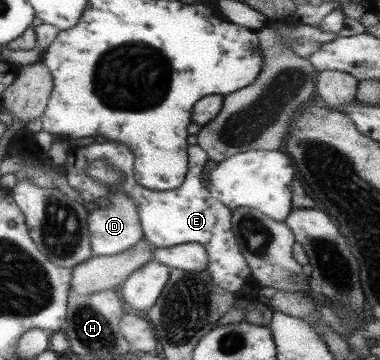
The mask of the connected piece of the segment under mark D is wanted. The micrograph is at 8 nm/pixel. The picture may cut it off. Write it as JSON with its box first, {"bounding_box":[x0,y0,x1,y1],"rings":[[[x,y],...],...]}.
{"bounding_box":[86,191,142,257],"rings":[[[123,191],[111,193],[107,200],[108,206],[90,210],[86,218],[91,257],[119,254],[142,238],[142,228],[134,202]]]}

